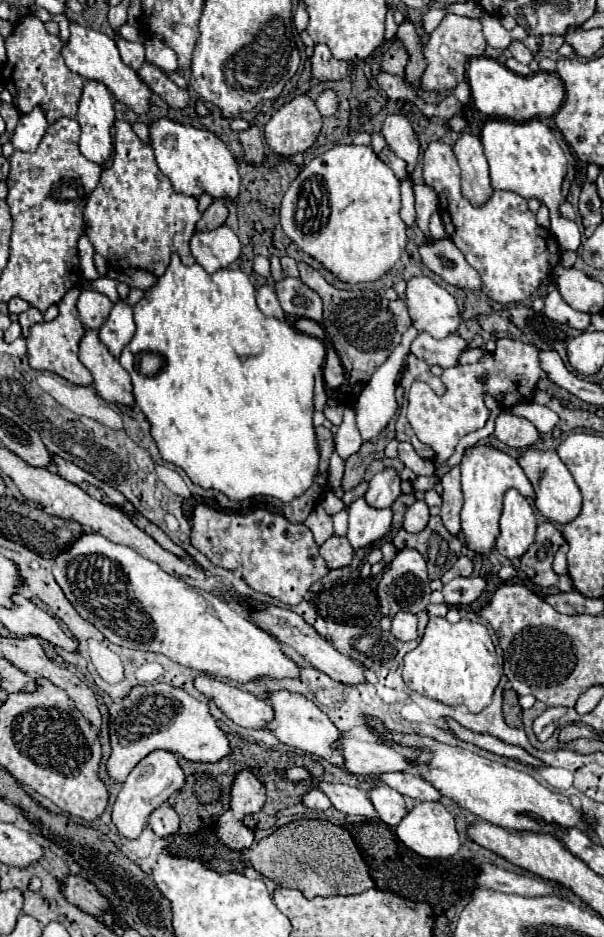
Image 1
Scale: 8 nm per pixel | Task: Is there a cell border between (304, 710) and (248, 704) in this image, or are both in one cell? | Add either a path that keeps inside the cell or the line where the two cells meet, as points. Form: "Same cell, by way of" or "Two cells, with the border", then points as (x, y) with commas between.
Two cells, with the border (266, 698), (270, 702), (270, 705), (272, 706), (274, 712), (274, 717), (272, 717), (272, 720), (266, 725), (266, 728)

